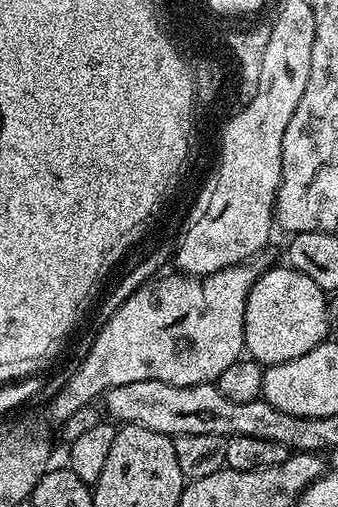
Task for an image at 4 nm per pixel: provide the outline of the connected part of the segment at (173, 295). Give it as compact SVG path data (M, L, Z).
M246 262L236 264L230 268L219 270L215 274L207 274L206 276L190 276L188 274L176 274L177 276L165 276L162 280L154 279L141 285L141 288L134 291L133 294L109 318L104 325L99 328L92 337L93 345L89 348L89 353L81 360L78 368L72 369L72 376L61 390L47 404L49 416L54 422L60 422L71 418L71 414L75 414L75 410L90 407L94 403L93 399L100 397L107 390L111 390L115 386L123 386L127 382L147 382L154 380L155 382L167 382L171 386L195 386L196 384L212 384L218 378L219 374L223 374L223 370L227 370L227 366L231 366L231 362L242 359L245 352L245 311L247 310L247 294L251 290L251 286L259 275L259 268L256 263Z

